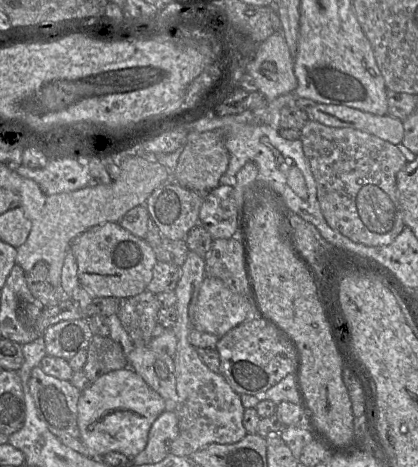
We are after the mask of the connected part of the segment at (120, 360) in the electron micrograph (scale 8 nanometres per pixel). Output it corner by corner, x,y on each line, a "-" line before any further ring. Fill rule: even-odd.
93,335
87,347
87,361
83,372
93,383
100,376
128,366
128,359
121,346
109,336

